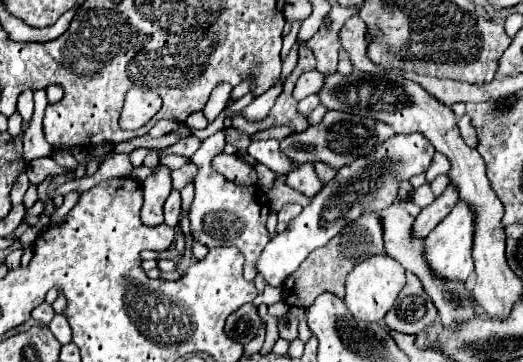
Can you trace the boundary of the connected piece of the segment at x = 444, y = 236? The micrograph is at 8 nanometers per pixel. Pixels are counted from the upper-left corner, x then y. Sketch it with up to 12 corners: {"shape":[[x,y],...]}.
{"shape":[[459,200],[425,238],[441,278],[473,272],[475,210]]}

